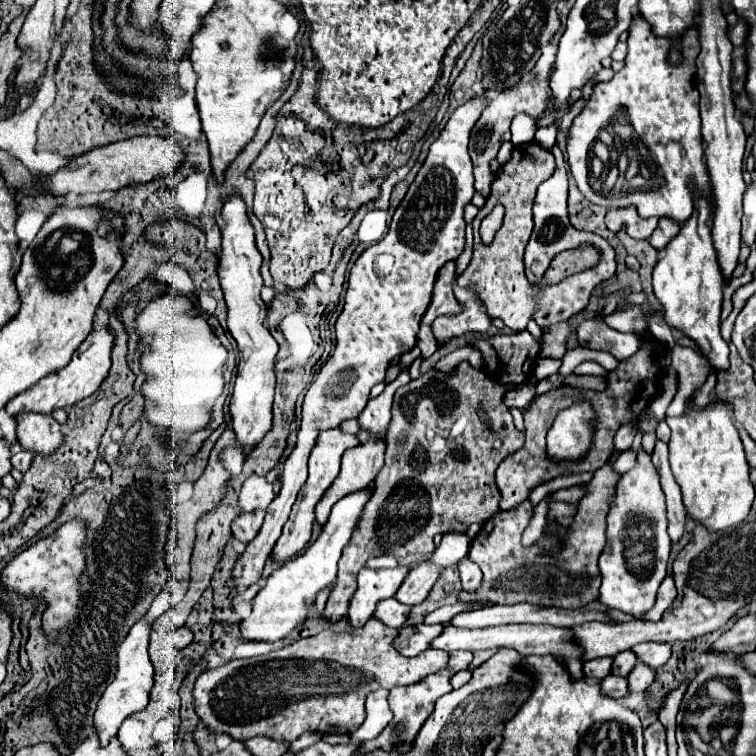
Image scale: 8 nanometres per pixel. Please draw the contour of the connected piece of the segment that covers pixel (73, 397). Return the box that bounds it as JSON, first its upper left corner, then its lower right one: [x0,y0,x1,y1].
[5,325,113,415]

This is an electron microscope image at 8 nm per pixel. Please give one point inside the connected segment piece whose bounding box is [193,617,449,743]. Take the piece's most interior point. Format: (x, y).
(301, 688)

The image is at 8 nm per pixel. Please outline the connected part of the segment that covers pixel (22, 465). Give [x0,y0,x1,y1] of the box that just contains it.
[11,451,33,471]

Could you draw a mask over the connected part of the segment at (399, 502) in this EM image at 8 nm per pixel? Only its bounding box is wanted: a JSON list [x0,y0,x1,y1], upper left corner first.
[323,361,525,623]

